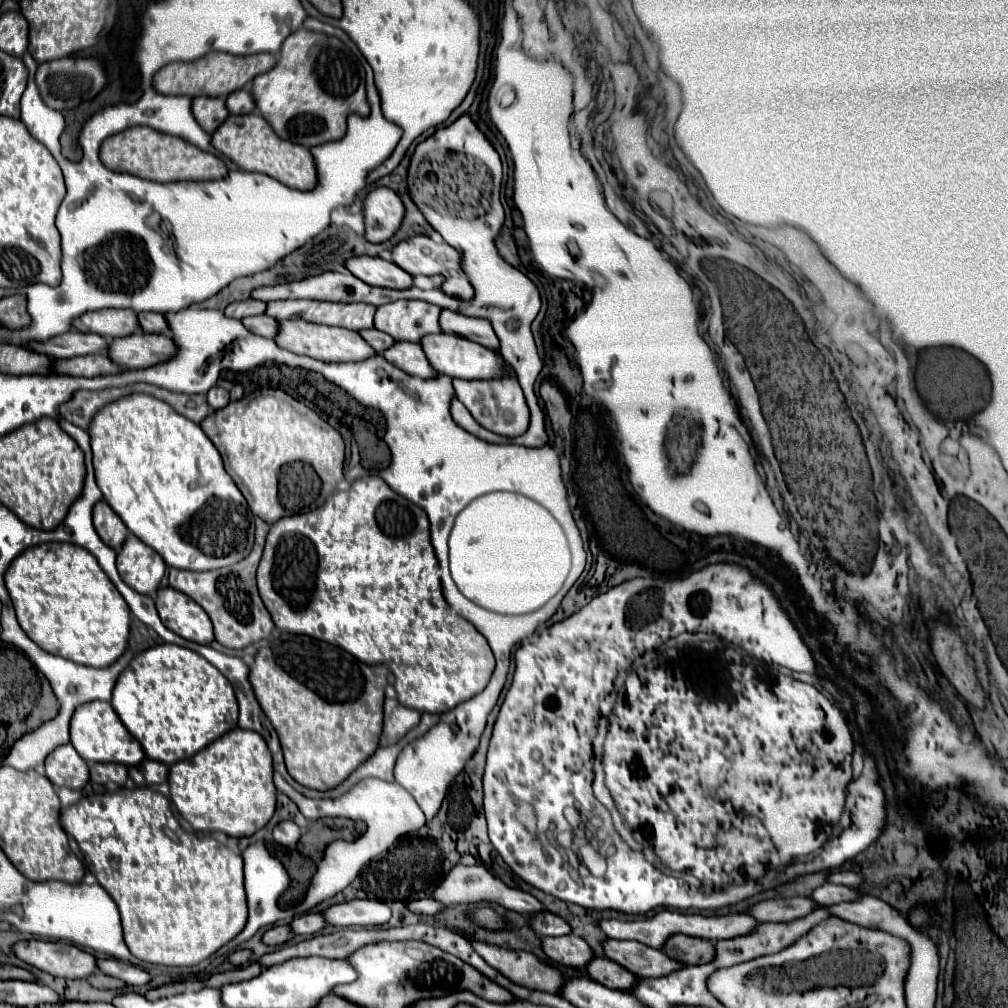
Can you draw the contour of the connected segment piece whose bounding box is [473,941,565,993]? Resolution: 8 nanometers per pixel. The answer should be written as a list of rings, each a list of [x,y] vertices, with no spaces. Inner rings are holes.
[[[473,941],[473,947],[493,969],[503,973],[517,985],[547,993],[561,993],[565,985],[565,975],[561,973],[561,969],[547,965],[533,953],[509,951],[479,941]]]

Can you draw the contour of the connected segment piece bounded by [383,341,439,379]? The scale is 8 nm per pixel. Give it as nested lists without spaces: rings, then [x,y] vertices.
[[[397,341],[391,349],[383,353],[383,357],[413,377],[427,377],[427,379],[439,377],[439,373],[431,369],[431,363],[423,355],[421,343]]]

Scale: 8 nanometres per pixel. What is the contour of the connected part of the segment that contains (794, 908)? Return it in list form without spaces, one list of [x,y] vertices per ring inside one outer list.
[[[793,897],[793,899],[769,899],[753,905],[749,909],[749,915],[753,915],[757,921],[767,923],[787,923],[795,917],[805,917],[807,913],[813,913],[819,905],[811,901],[809,897]]]

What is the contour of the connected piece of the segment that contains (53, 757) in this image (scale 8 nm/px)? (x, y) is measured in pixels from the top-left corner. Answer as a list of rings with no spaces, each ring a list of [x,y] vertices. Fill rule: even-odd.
[[[71,743],[57,747],[45,761],[47,777],[55,787],[83,789],[89,781],[89,767]]]

